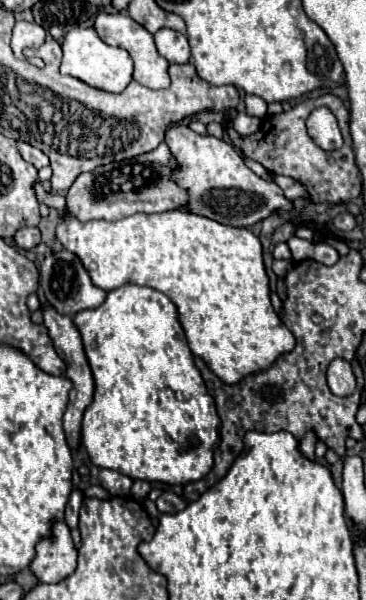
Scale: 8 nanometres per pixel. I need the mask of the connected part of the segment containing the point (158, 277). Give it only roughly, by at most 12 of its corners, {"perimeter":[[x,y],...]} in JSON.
{"perimeter":[[188,210],[56,240],[94,286],[166,294],[222,382],[294,348],[252,230]]}

